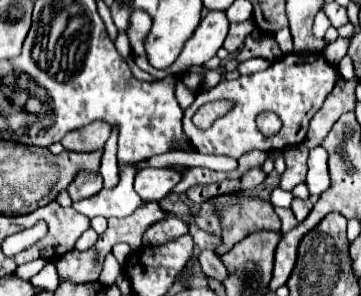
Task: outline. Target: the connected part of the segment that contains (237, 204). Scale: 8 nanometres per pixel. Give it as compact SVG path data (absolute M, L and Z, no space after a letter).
M227 193L209 199L221 221L221 245L215 253L223 255L235 243L257 231L277 231L281 221L269 201L259 197L245 197L241 193Z

